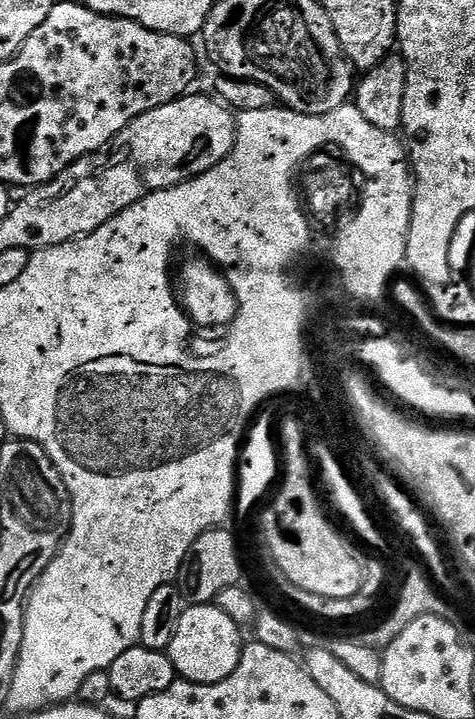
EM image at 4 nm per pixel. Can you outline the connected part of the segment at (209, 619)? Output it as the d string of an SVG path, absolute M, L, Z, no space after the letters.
M215 603L189 606L178 622L174 642L170 642L167 650L177 677L195 684L213 684L230 678L240 661L240 632L241 625L233 622L230 614L216 607Z

